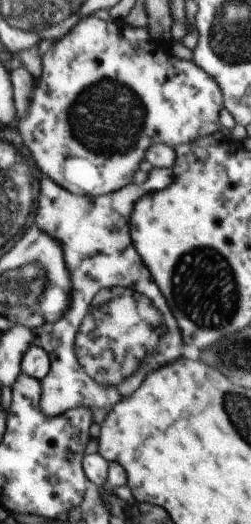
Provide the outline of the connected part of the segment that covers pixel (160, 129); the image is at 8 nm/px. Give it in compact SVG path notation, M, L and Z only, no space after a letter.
M87 16L81 18L66 36L55 41L42 56L42 73L34 83L34 90L30 101L30 107L25 117L19 118L17 129L21 134L23 143L31 152L31 157L41 173L58 182L60 186L71 193L97 197L117 192L121 187L132 182L138 165L146 159L146 151L155 144L170 145L172 148L181 144L193 143L197 137L214 135L220 137L222 125L219 122L219 112L224 107L222 89L219 84L207 75L194 61L186 61L175 57L171 53L172 42L156 40L151 37L147 28L133 27L123 20L104 21L99 17Z

